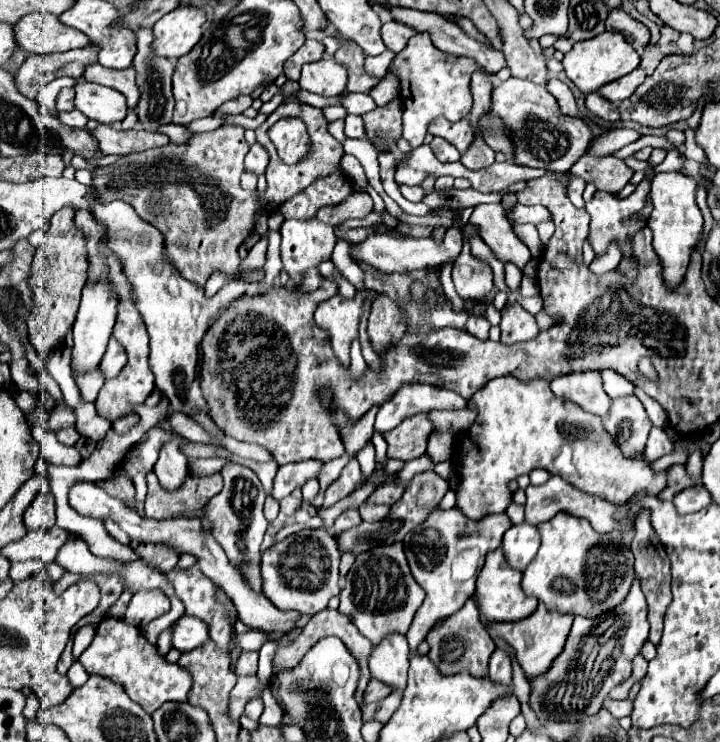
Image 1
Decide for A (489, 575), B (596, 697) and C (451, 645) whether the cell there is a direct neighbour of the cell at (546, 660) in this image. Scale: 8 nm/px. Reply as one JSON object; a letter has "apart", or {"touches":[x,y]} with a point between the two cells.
{"A":{"touches":[519,619]},"B":{"touches":[559,653]},"C":{"touches":[487,632]}}

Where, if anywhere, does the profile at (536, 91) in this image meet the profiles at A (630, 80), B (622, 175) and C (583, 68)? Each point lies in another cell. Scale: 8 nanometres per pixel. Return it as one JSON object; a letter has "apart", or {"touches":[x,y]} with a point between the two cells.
{"A":"apart","B":{"touches":[575,162]},"C":"apart"}

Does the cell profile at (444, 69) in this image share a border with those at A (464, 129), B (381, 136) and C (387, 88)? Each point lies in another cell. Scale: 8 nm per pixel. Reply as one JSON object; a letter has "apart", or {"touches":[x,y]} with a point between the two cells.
{"A":{"touches":[446,119]},"B":{"touches":[402,115]},"C":{"touches":[397,77]}}

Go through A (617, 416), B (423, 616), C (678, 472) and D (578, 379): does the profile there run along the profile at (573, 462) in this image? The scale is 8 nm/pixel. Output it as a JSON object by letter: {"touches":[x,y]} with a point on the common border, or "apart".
{"A":{"touches":[611,437]},"B":{"touches":[478,518]},"C":{"touches":[665,485]},"D":{"touches":[573,402]}}

